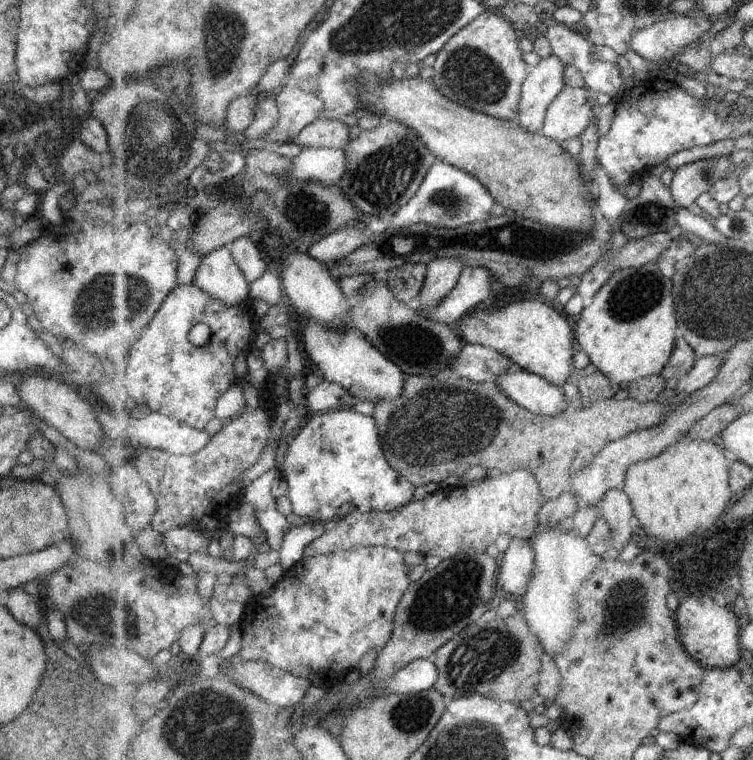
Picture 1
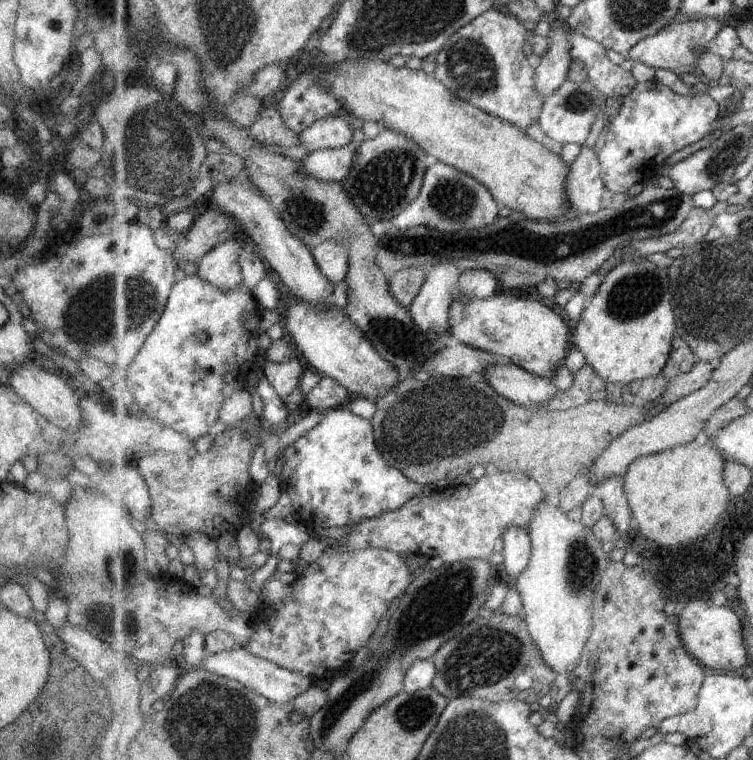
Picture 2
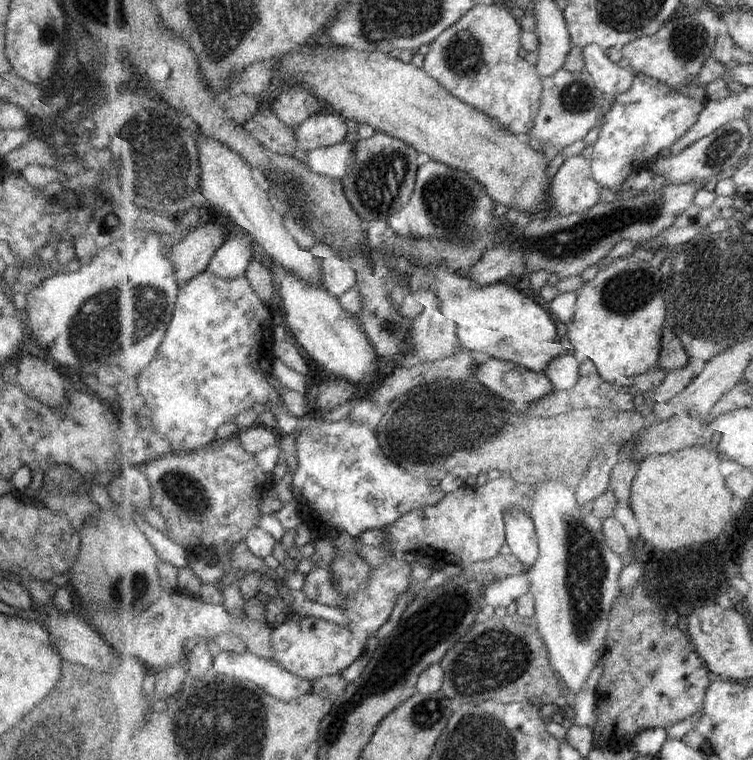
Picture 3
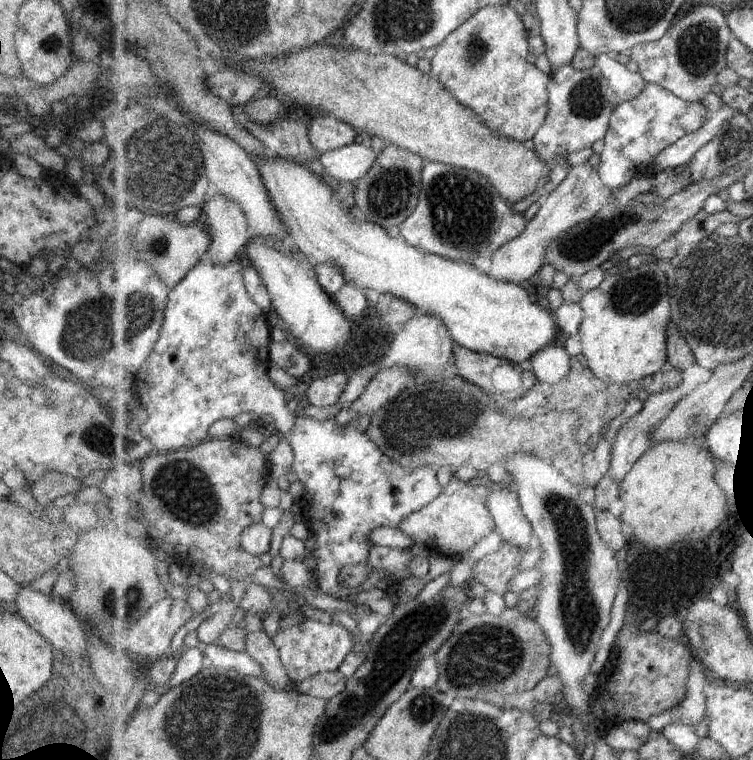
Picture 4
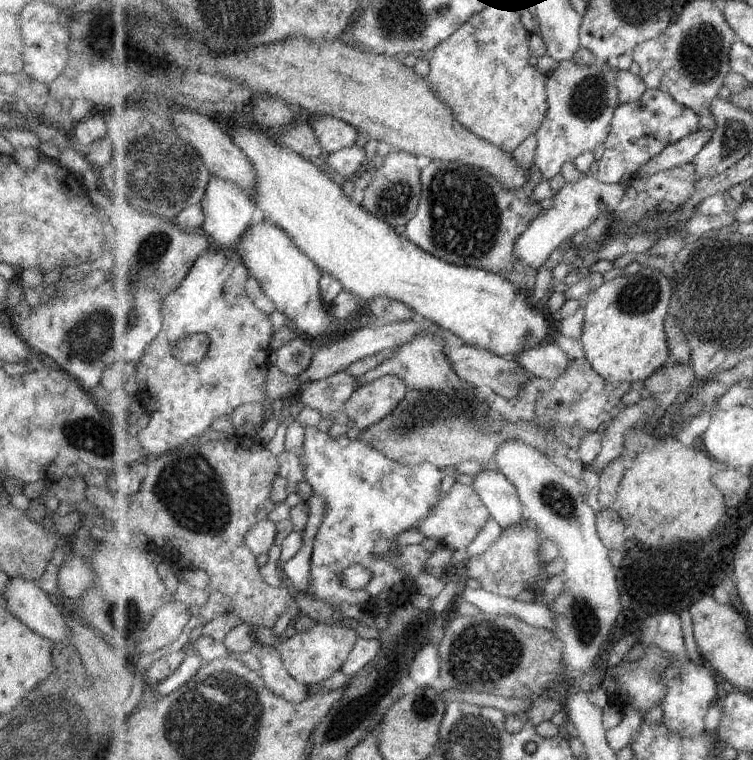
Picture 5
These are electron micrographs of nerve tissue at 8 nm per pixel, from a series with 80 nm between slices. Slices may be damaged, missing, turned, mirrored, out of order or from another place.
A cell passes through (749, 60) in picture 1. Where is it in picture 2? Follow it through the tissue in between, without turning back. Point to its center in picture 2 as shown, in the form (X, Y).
(747, 75)

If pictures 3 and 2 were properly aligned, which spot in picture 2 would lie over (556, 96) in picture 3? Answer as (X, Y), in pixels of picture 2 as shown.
(563, 99)

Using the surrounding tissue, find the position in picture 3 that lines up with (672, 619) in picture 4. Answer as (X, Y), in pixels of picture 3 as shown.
(679, 622)

